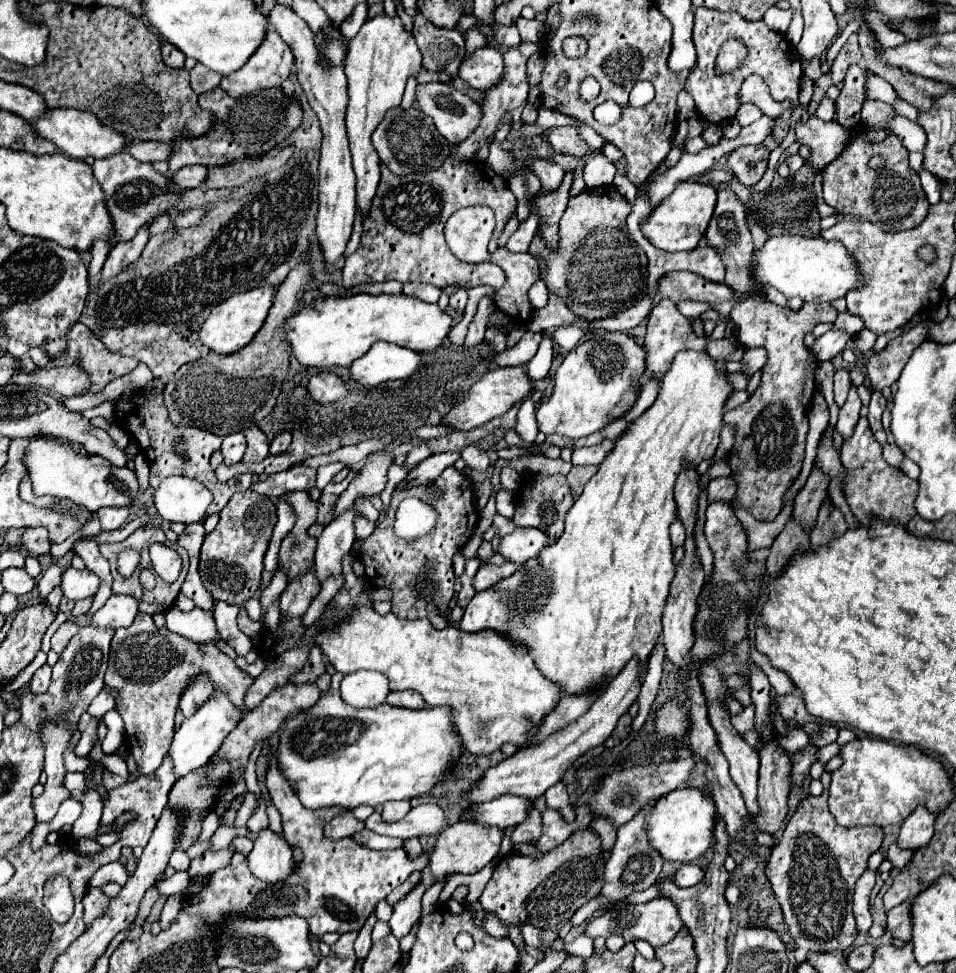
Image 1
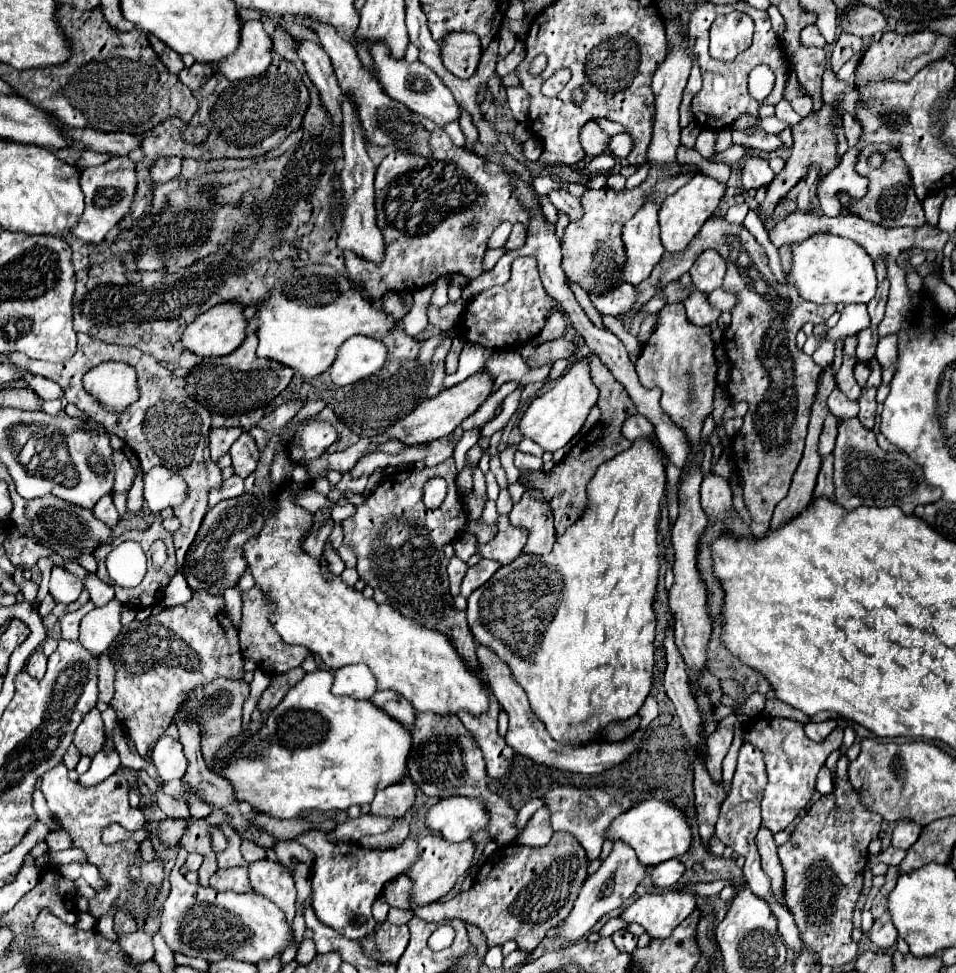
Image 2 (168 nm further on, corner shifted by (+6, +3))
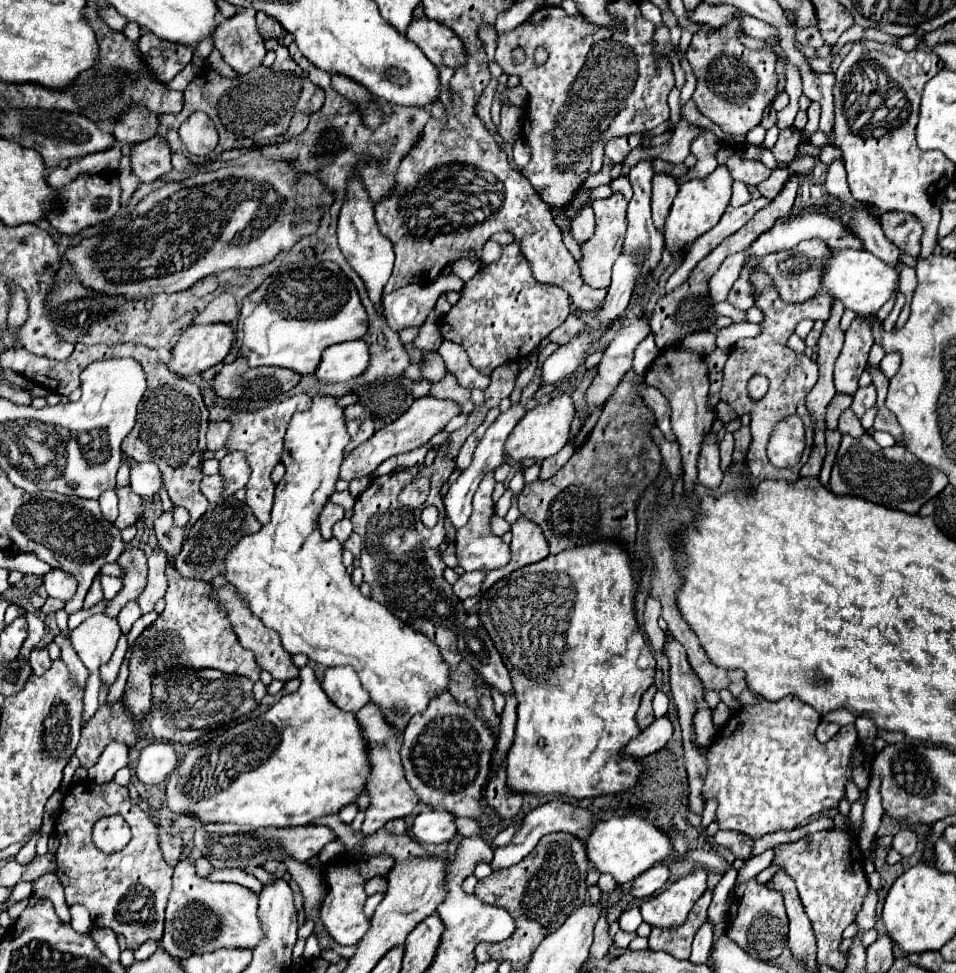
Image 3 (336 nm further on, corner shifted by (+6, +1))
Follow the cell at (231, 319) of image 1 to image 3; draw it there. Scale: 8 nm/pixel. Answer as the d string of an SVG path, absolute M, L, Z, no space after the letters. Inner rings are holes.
M229 324L189 326L171 350L167 368L177 376L197 376L223 362L233 340L235 334Z

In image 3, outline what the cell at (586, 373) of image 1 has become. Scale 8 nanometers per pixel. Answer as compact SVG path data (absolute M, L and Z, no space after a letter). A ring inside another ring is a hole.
M569 394L553 398L547 404L535 406L533 410L529 410L519 420L519 424L509 434L509 438L505 442L505 456L515 460L515 462L521 462L525 458L545 460L545 458L557 454L567 444L567 440L569 440L569 426L573 422L573 414L575 414L575 406L573 406Z

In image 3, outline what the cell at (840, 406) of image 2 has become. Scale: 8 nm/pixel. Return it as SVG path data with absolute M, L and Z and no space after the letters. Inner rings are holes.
M851 408L841 414L841 418L839 418L839 430L841 430L843 434L853 436L853 438L861 438L861 436L865 434L865 428L861 426L859 418L853 414Z

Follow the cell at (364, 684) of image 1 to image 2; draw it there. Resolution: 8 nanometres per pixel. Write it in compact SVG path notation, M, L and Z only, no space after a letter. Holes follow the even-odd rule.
M353 664L339 668L335 672L335 682L331 692L335 696L351 696L355 700L369 700L377 692L377 680L365 664Z

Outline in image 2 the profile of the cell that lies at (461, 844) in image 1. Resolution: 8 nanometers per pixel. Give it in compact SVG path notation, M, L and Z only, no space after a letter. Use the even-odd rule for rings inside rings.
M427 834L425 838L421 838L419 840L419 860L405 872L415 882L415 888L411 892L413 902L429 904L445 896L455 886L457 878L469 870L473 862L473 854L475 854L475 842L471 838L459 844L445 842L445 838L441 838L439 834Z

